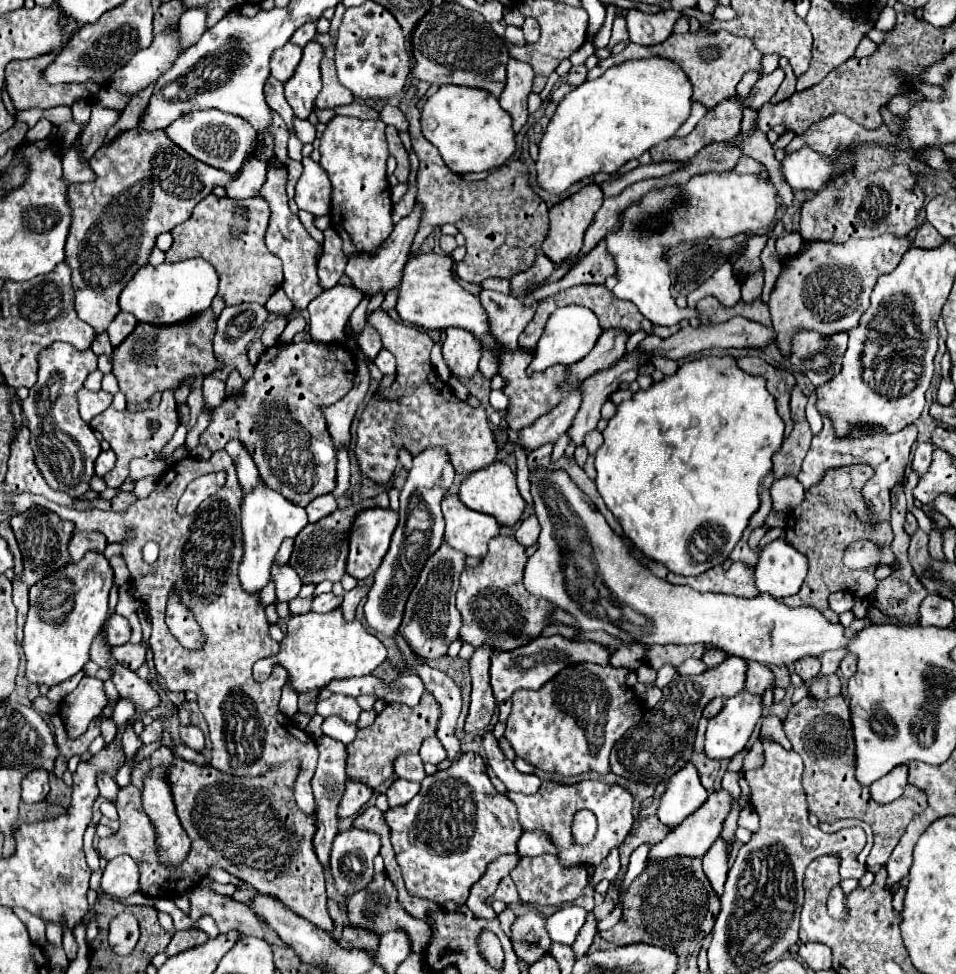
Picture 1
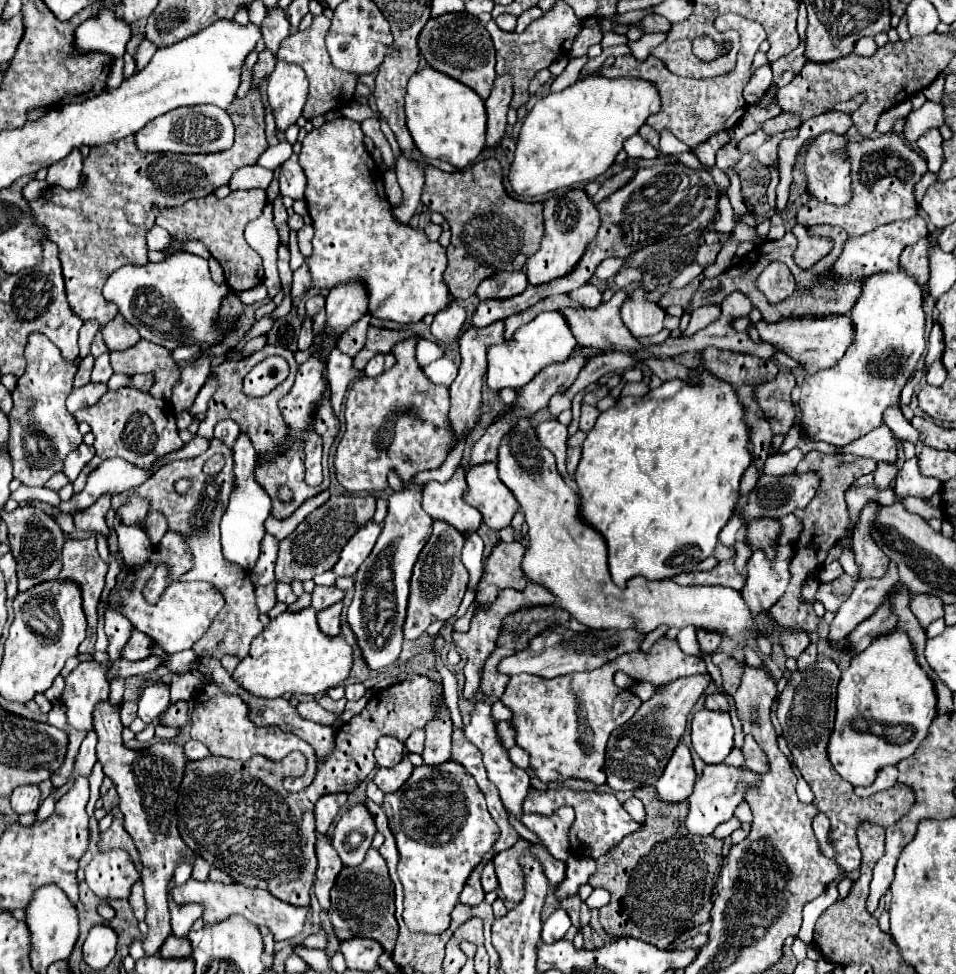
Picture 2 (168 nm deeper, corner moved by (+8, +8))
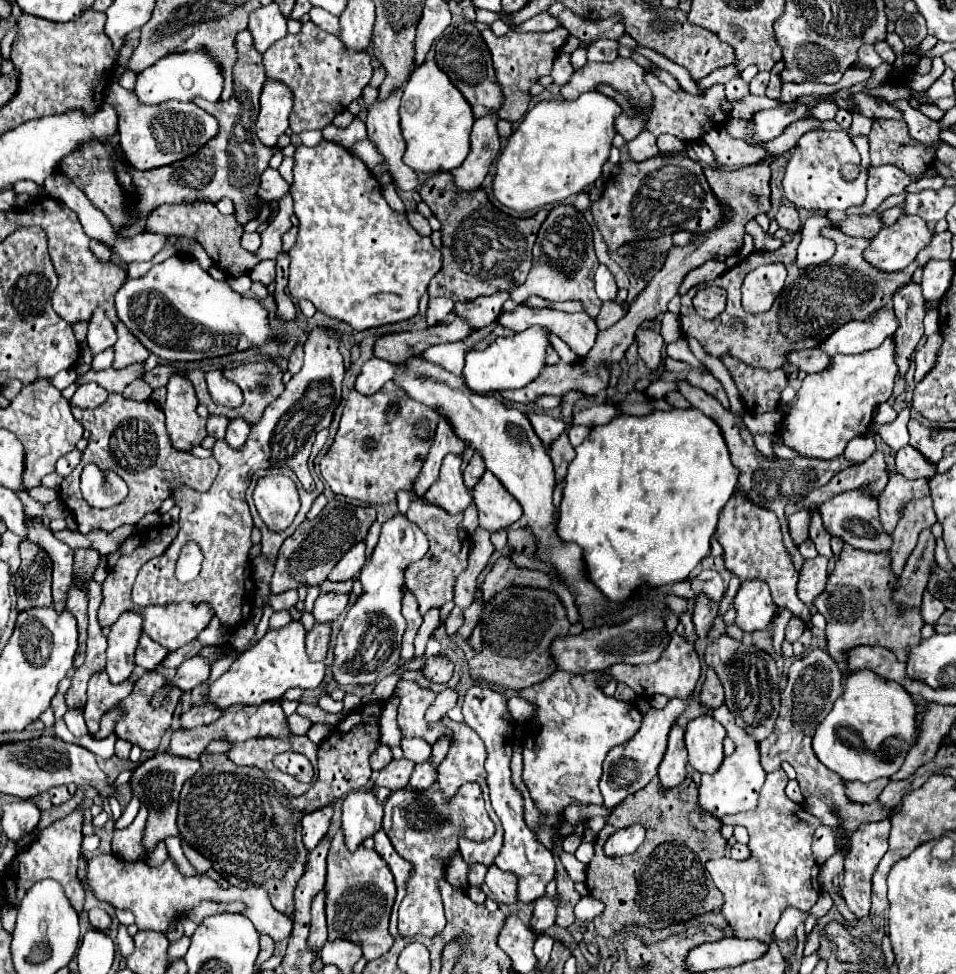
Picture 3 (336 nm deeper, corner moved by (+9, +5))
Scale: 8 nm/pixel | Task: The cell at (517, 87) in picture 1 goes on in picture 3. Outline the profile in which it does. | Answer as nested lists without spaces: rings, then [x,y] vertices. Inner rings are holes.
[[[496,113],[482,117],[474,123],[470,133],[470,153],[466,161],[452,171],[454,183],[460,191],[474,191],[482,185],[484,177],[488,175],[490,165],[500,155],[500,139],[496,131]]]

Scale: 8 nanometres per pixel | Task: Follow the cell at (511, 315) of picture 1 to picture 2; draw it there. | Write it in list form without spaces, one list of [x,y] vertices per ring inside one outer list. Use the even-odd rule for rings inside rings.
[[[493,322],[491,326],[485,326],[483,330],[475,330],[475,326],[469,326],[461,338],[459,338],[459,352],[461,352],[461,366],[459,366],[459,374],[451,384],[451,410],[449,410],[449,420],[455,432],[455,438],[461,438],[463,434],[471,432],[477,418],[479,418],[479,406],[481,406],[481,380],[483,374],[487,372],[487,350],[489,346],[497,344],[497,342],[505,342],[503,338],[503,330],[505,330],[505,322]]]

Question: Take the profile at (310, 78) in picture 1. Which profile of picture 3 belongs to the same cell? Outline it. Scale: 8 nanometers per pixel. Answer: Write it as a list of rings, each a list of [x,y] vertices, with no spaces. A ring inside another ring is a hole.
[[[268,79],[260,95],[260,115],[256,121],[256,135],[266,147],[276,147],[278,137],[288,129],[292,111],[292,93],[280,83]]]

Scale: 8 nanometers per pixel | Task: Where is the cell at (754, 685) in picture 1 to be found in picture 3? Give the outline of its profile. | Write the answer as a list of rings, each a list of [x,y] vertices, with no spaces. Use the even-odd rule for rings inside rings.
[[[712,669],[706,671],[706,681],[704,681],[702,691],[700,691],[700,703],[708,709],[716,709],[724,703],[722,683],[720,683],[720,679],[716,677],[716,673]]]

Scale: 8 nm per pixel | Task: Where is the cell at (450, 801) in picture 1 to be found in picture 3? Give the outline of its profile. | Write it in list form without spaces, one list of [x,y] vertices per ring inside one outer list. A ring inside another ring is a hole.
[[[466,783],[452,799],[444,799],[442,791],[436,789],[428,789],[424,793],[416,793],[412,789],[394,791],[384,803],[382,829],[392,841],[398,855],[414,865],[406,897],[400,903],[398,931],[404,937],[434,937],[446,925],[444,907],[438,893],[438,881],[444,879],[444,861],[458,853],[460,837],[484,841],[494,835],[494,823],[484,807],[482,789],[476,783]]]

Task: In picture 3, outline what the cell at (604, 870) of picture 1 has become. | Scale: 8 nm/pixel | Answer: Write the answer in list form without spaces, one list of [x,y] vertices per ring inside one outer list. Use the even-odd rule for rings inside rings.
[[[544,895],[544,897],[540,897],[534,905],[536,905],[536,907],[534,907],[534,913],[532,913],[530,931],[532,931],[534,935],[540,935],[540,933],[544,933],[548,927],[552,927],[554,921],[556,921],[558,897],[548,899],[548,897]]]

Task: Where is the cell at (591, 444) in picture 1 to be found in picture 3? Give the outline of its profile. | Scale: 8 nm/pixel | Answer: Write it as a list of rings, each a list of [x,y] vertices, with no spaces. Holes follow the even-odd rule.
[[[476,453],[474,457],[472,457],[472,461],[466,465],[466,469],[464,469],[464,485],[468,487],[468,489],[472,489],[478,481],[480,481],[480,477],[484,475],[484,471],[486,471],[486,467],[484,467],[484,461],[480,459],[480,455]]]

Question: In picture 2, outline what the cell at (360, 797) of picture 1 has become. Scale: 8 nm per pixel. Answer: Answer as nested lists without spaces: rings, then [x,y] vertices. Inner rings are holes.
[[[339,792],[339,794],[325,794],[323,798],[319,798],[319,802],[315,804],[315,820],[317,820],[317,830],[319,832],[327,832],[329,824],[335,820],[339,808],[347,802],[347,794]]]

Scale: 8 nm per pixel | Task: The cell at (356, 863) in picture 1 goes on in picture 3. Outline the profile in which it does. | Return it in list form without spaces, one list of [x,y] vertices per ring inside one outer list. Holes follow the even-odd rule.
[[[360,789],[350,793],[342,803],[342,831],[346,847],[356,849],[366,837],[374,835],[382,827],[382,805],[372,789]]]

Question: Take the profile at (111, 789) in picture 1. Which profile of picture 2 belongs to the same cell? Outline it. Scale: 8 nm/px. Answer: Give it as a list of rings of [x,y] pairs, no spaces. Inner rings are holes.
[[[89,730],[89,734],[85,736],[85,740],[81,742],[81,748],[75,756],[75,774],[83,776],[83,778],[89,778],[91,776],[91,770],[97,762],[97,754],[95,754],[95,744],[97,744],[97,734],[95,730]]]

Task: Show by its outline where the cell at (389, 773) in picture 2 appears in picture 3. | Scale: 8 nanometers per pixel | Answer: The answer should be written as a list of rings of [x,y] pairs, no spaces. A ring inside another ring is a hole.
[[[392,759],[384,769],[380,769],[378,777],[376,777],[376,785],[378,787],[388,787],[390,791],[398,791],[398,789],[404,789],[408,779],[410,779],[410,773],[414,771],[414,761],[410,759]]]

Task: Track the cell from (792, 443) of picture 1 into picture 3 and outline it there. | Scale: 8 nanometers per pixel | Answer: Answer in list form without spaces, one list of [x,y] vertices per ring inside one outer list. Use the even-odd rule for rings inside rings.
[[[720,357],[720,361],[730,371],[732,379],[740,391],[746,411],[760,415],[760,413],[778,409],[780,391],[788,385],[786,373],[782,369],[776,369],[776,371],[752,369],[750,365],[746,365],[734,357]]]

